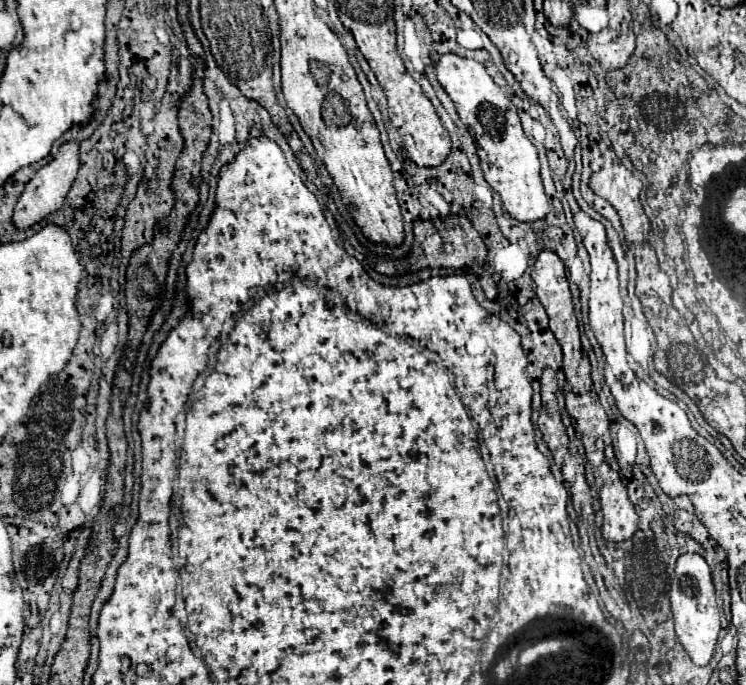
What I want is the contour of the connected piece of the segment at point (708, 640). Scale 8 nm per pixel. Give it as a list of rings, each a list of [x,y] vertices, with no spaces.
[[[685,553],[677,559],[675,565],[675,575],[677,575],[677,589],[669,589],[669,599],[671,599],[671,609],[673,609],[673,619],[675,619],[675,633],[679,635],[679,641],[683,643],[685,651],[689,653],[691,661],[695,665],[707,665],[711,661],[717,635],[719,635],[719,609],[717,609],[717,595],[713,589],[713,579],[711,579],[711,569],[705,563],[701,555],[695,553]]]

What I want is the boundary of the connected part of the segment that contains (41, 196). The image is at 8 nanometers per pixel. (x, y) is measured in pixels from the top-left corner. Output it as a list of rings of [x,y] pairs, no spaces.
[[[75,141],[63,143],[61,149],[59,149],[59,153],[43,169],[39,169],[33,175],[33,179],[25,185],[25,191],[19,197],[17,205],[15,205],[13,223],[19,229],[27,229],[27,227],[39,223],[43,217],[47,217],[53,211],[57,211],[63,205],[63,201],[65,201],[65,197],[67,197],[67,193],[69,193],[75,177],[77,177],[79,165],[81,165],[81,161],[79,161],[79,143],[75,143]]]

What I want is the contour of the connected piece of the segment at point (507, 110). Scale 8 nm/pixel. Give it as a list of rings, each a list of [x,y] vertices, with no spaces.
[[[445,53],[435,69],[437,81],[455,103],[459,119],[465,123],[475,139],[485,181],[493,187],[493,191],[499,193],[503,207],[511,213],[511,217],[519,221],[543,219],[549,211],[549,203],[539,177],[537,149],[525,137],[521,129],[521,119],[511,99],[493,83],[485,67],[475,59]]]

